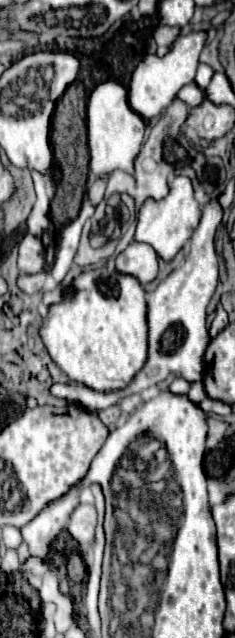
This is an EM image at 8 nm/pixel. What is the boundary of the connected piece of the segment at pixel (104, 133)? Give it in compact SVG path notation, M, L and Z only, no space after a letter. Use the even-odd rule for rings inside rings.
M108 80L98 84L88 100L88 144L90 144L90 172L94 176L108 178L114 170L134 174L134 160L144 140L144 120L128 106L126 88Z

